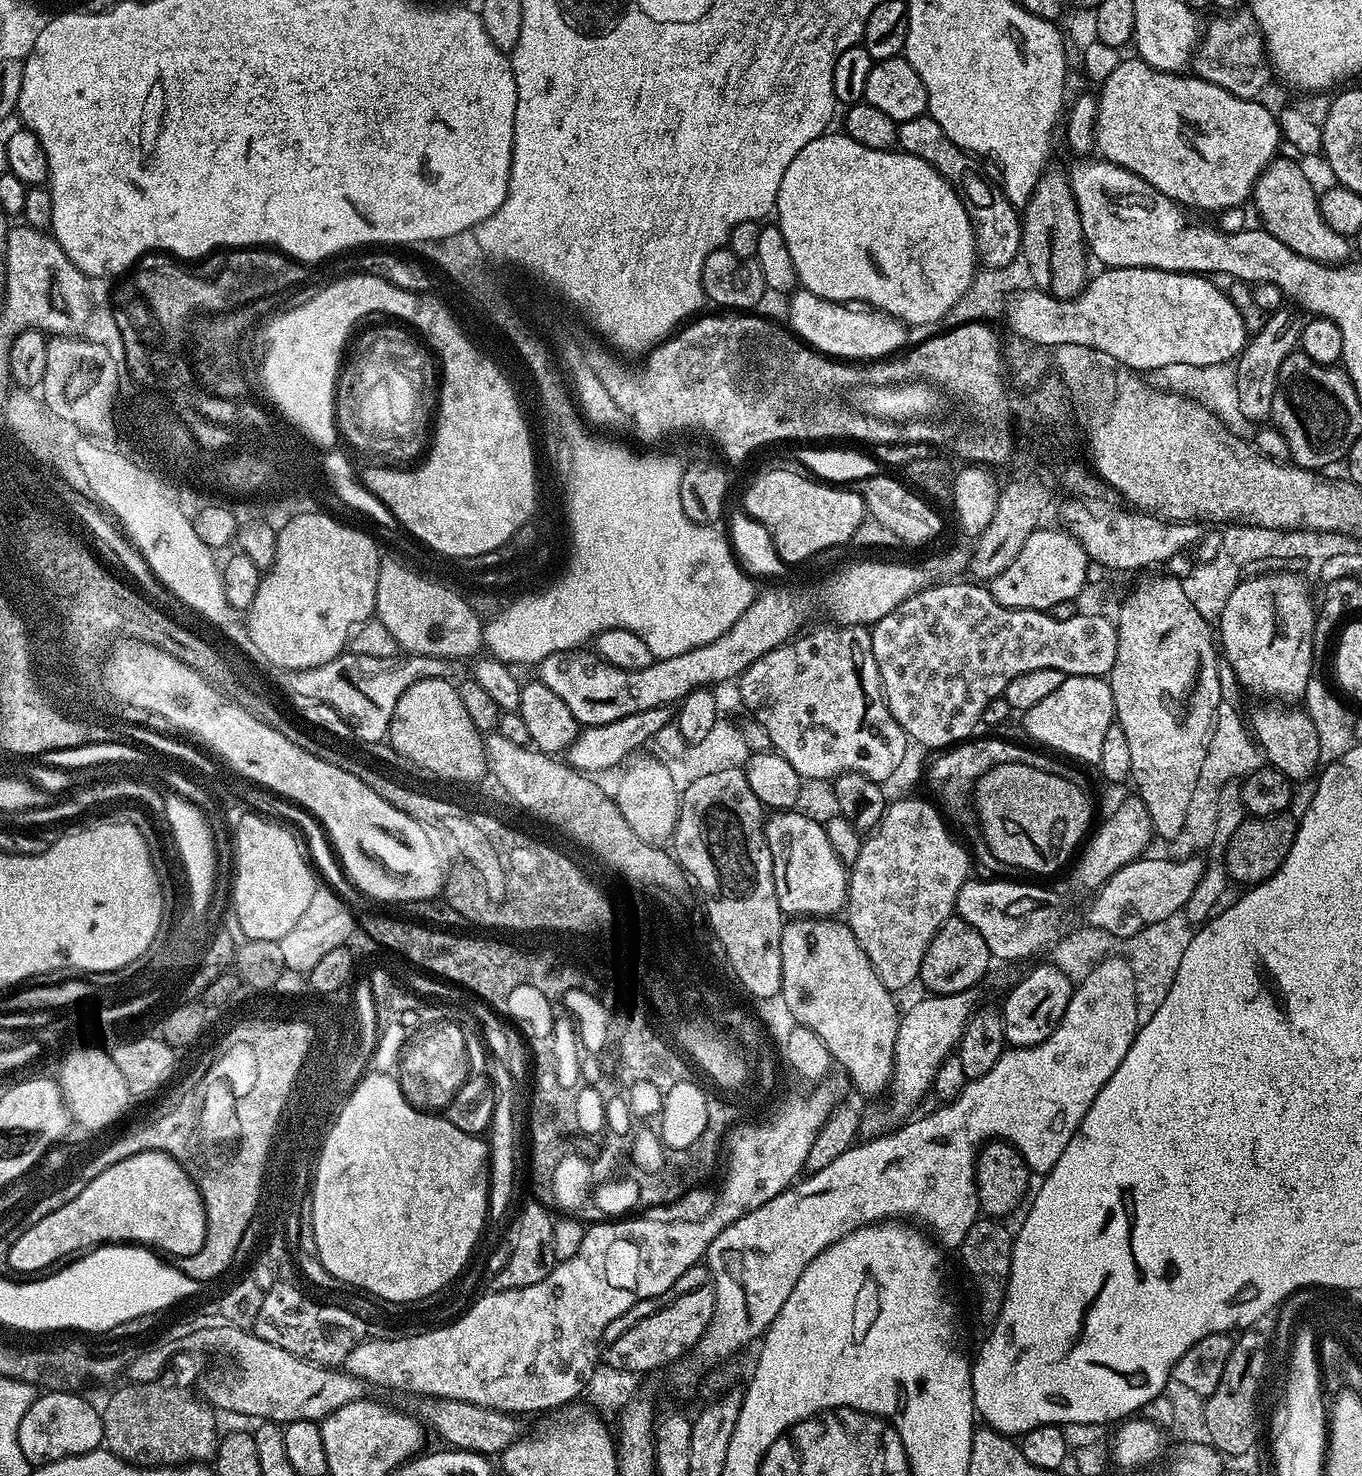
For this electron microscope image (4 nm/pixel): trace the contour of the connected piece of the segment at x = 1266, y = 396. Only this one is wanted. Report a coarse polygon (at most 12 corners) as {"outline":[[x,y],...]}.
{"outline":[[1285,306],[1234,361],[1245,421],[1271,417],[1278,370],[1306,323]]}

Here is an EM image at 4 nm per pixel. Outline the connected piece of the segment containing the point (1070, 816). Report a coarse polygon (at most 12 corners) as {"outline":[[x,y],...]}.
{"outline":[[994,766],[974,807],[994,858],[1048,876],[1093,827],[1059,772]]}

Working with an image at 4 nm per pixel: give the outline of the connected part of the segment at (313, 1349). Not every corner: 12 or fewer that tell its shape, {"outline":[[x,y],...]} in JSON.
{"outline":[[276,1287],[260,1335],[298,1358],[340,1368],[369,1321]]}

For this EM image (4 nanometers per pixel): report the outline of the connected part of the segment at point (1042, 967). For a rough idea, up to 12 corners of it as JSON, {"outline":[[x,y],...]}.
{"outline":[[1052,962],[1002,1003],[1013,1048],[1046,1042],[1074,984]]}

